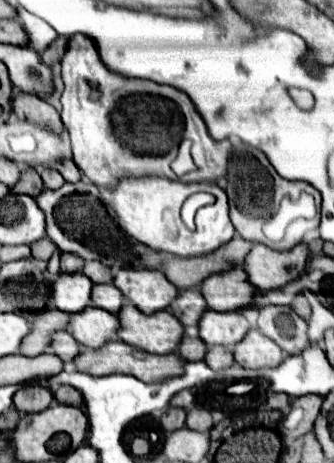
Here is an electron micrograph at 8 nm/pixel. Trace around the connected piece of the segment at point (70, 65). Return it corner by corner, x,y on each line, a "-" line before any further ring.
74,35
70,39
60,63
64,81
60,97
62,123
72,139
74,163
94,185
112,189
118,181
128,177
180,179
170,167
166,167
172,163
166,153
146,153
146,109
154,109
154,117
158,117
166,129
170,129
170,125
178,125
178,129
182,129
182,137
192,141
192,159
200,173
194,181
216,181
226,175
232,145
230,141
214,141
208,135
202,117
186,93
152,81
126,79
110,73
102,65
94,43
82,35

